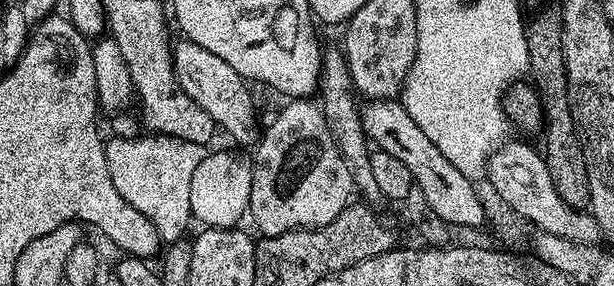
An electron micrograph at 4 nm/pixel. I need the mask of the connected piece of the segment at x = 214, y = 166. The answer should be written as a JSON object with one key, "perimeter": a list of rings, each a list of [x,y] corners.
{"perimeter":[[[207,152],[200,167],[192,175],[192,191],[190,192],[190,212],[195,222],[216,229],[228,229],[239,224],[243,216],[247,216],[252,195],[252,175],[254,163],[249,156],[242,153]]]}

